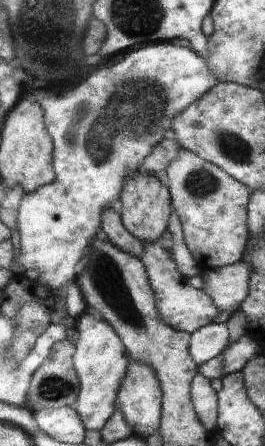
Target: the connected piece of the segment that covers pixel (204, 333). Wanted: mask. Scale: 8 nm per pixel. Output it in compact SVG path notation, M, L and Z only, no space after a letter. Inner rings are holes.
M210 322L191 333L188 352L193 359L196 359L196 363L202 364L220 355L229 343L228 337L226 323Z

